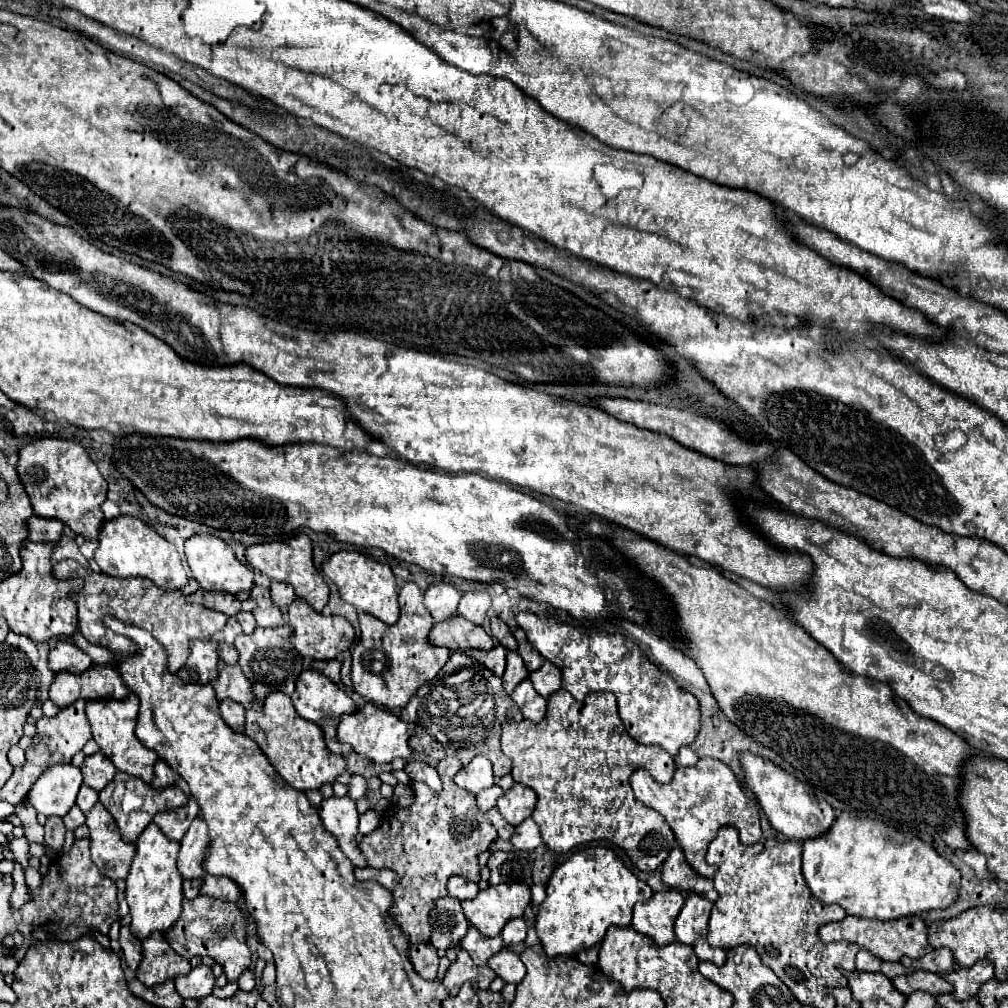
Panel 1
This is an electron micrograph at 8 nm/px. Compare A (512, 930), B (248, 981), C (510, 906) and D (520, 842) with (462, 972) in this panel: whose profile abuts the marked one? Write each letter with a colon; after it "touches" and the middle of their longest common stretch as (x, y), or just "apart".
A: apart
B: apart
C: apart
D: apart

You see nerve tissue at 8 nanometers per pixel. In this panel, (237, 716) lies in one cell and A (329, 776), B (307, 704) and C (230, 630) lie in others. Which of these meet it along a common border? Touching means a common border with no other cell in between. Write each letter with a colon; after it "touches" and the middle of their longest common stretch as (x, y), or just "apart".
A: touches (244, 721)
B: apart
C: apart

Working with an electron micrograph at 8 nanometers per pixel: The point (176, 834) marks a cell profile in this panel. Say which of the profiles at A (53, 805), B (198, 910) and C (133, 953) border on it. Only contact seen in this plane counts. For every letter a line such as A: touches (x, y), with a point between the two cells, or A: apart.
A: apart
B: apart
C: apart

